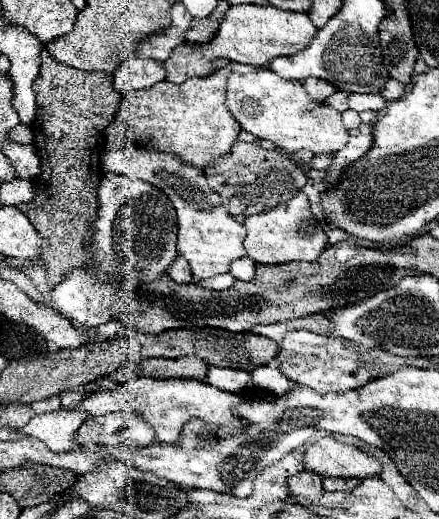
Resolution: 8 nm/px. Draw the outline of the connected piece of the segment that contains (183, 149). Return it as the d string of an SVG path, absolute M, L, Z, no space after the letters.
M231 62L225 69L219 69L209 77L193 77L181 85L161 81L149 89L133 91L123 97L115 123L121 123L127 129L127 139L131 143L175 153L193 167L205 169L215 157L229 153L241 129L225 105L227 77L232 72L245 74L255 69L250 65Z

